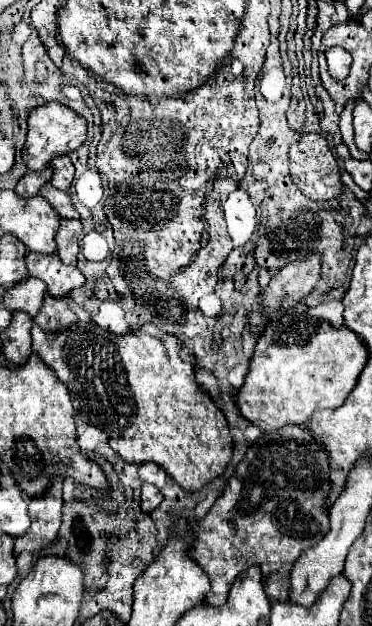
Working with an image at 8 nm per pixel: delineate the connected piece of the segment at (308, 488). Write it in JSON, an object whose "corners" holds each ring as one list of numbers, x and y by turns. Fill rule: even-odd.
{"corners":[[304,426,274,430,250,444,222,496,194,526,196,538,188,548,188,556,204,568,212,584,204,602,208,606,222,606,228,600,234,578,248,564,262,568,262,582,270,604,286,600,294,562,328,532,328,514,324,510,328,492,328,456],[236,528,246,530,244,542,236,538]]}

